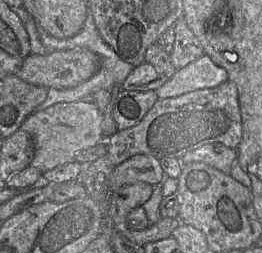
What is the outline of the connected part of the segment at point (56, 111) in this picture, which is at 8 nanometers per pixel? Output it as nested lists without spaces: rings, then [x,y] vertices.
[[[83,100],[60,102],[46,108],[38,108],[20,127],[28,132],[34,141],[35,153],[30,165],[43,173],[74,161],[77,153],[104,140],[103,119],[103,113],[96,104]]]

